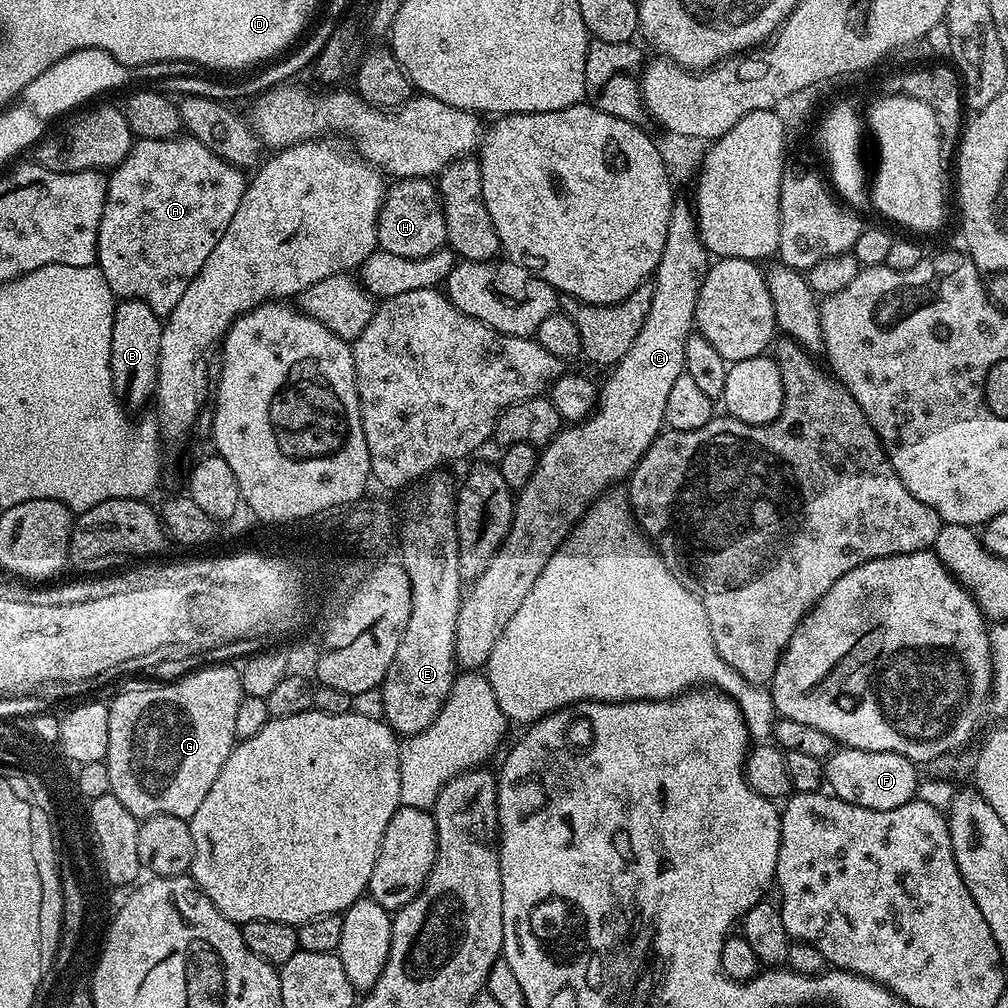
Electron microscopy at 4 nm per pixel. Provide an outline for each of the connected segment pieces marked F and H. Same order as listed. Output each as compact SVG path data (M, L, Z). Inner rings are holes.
M837 747L822 764L822 780L827 791L842 802L862 806L866 810L898 810L906 802L917 799L918 765L902 754L886 750L858 750Z
M429 177L396 180L393 185L387 189L379 212L376 231L379 249L402 258L420 258L443 247L448 234L437 185Z

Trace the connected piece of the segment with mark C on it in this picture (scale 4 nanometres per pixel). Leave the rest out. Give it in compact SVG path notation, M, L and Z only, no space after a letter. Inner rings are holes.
M680 202L673 203L672 213L670 214L670 230L666 230L666 246L662 246L662 258L658 262L654 279L651 281L654 286L654 302L650 302L650 310L646 314L646 322L642 322L642 330L638 334L638 338L634 338L634 346L630 346L630 350L626 350L626 354L611 369L612 372L608 376L605 384L601 383L598 388L598 399L596 406L592 410L592 415L583 422L573 423L571 426L561 427L560 432L554 437L549 444L543 445L542 451L539 453L536 469L534 474L526 482L524 488L519 489L518 495L514 500L512 510L512 525L506 534L506 538L502 542L502 546L494 554L494 558L490 558L490 562L486 566L486 570L482 570L482 574L471 585L472 588L463 593L460 609L458 610L458 626L456 627L456 662L461 669L464 670L480 670L483 669L485 662L490 658L490 650L494 650L494 642L498 642L498 637L502 635L502 630L506 630L506 622L510 622L510 617L518 611L518 606L522 606L522 601L526 599L526 594L530 594L530 586L534 586L534 581L538 578L538 574L542 574L542 566L546 566L546 562L550 562L550 558L554 554L554 550L558 550L558 546L562 546L562 542L572 533L572 529L576 527L576 523L588 513L588 507L599 500L601 496L609 491L611 484L627 481L628 477L636 468L636 463L644 457L646 450L654 442L654 438L660 435L665 427L664 415L666 414L666 401L670 395L670 389L673 388L674 382L678 382L680 376L685 375L684 363L686 362L686 342L689 336L693 335L694 325L696 322L696 307L698 306L698 290L702 290L702 282L704 275L710 267L710 253L704 247L704 243L700 241L700 231L696 229L696 214L691 207L688 208Z

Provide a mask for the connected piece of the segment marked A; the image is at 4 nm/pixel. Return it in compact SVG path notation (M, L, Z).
M177 134L169 140L137 139L128 157L111 169L106 190L106 206L102 222L98 222L96 264L106 278L112 295L120 300L141 300L162 318L168 317L178 306L186 286L194 282L202 262L210 258L218 238L226 234L226 226L238 211L238 202L246 187L241 169L223 160L214 150L202 146L193 136Z

